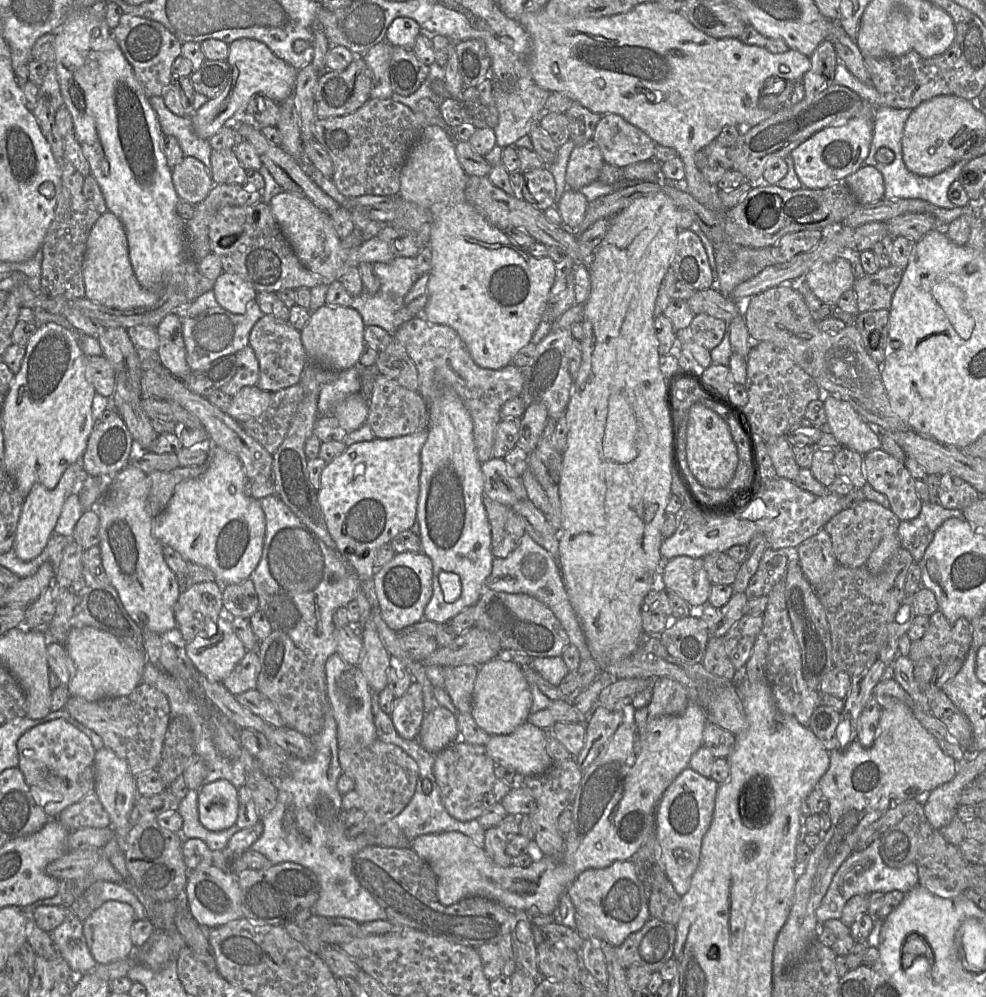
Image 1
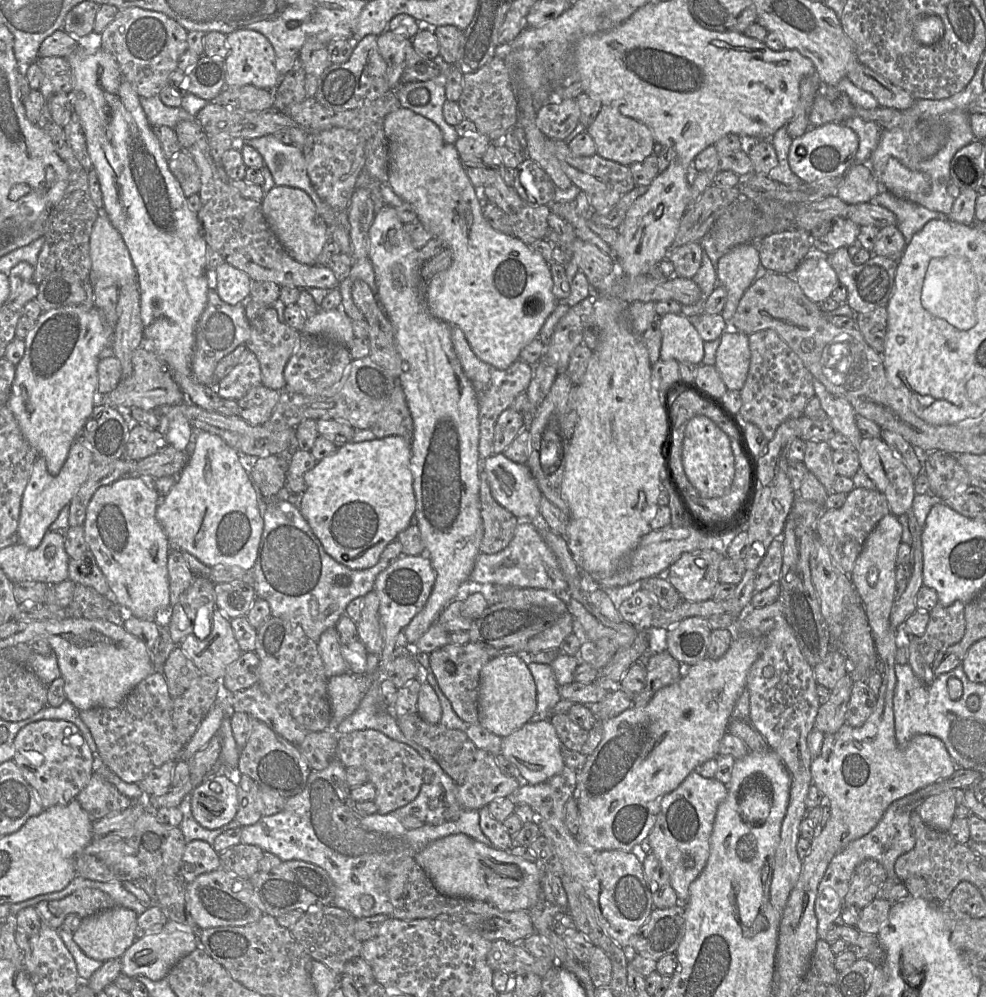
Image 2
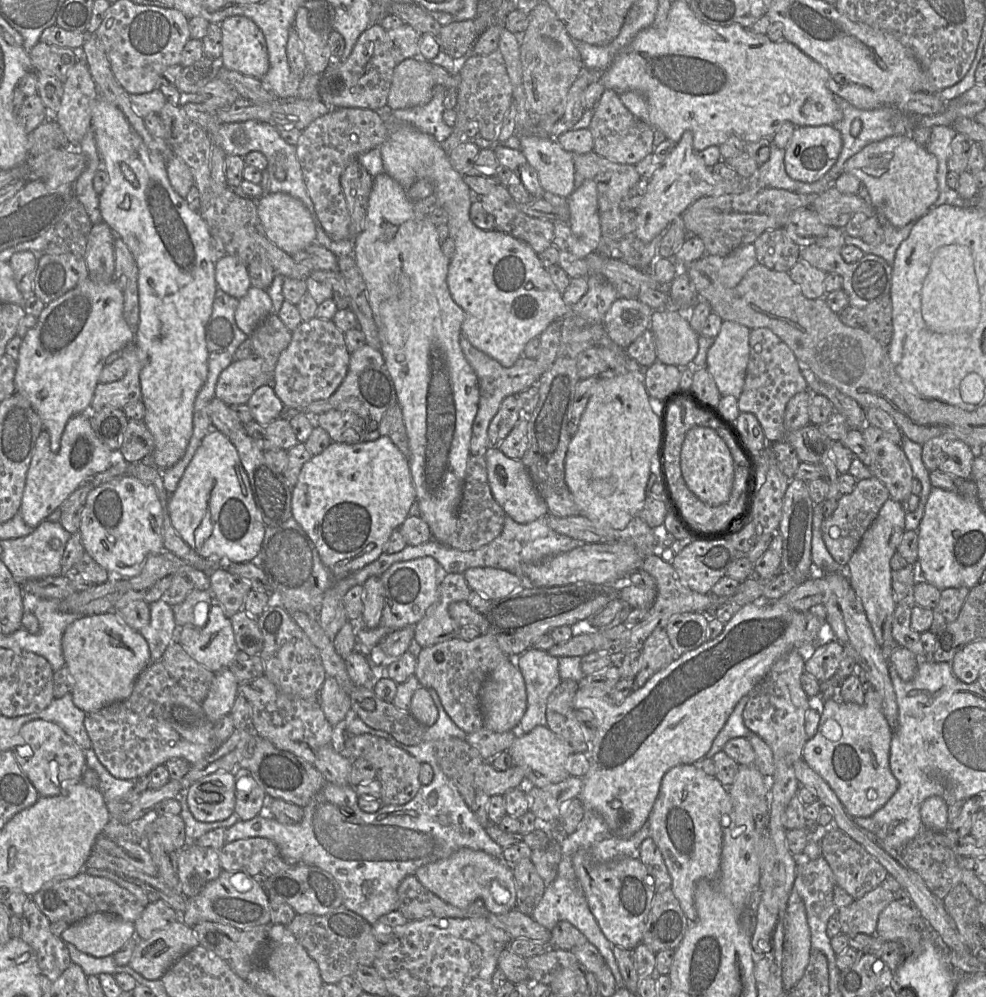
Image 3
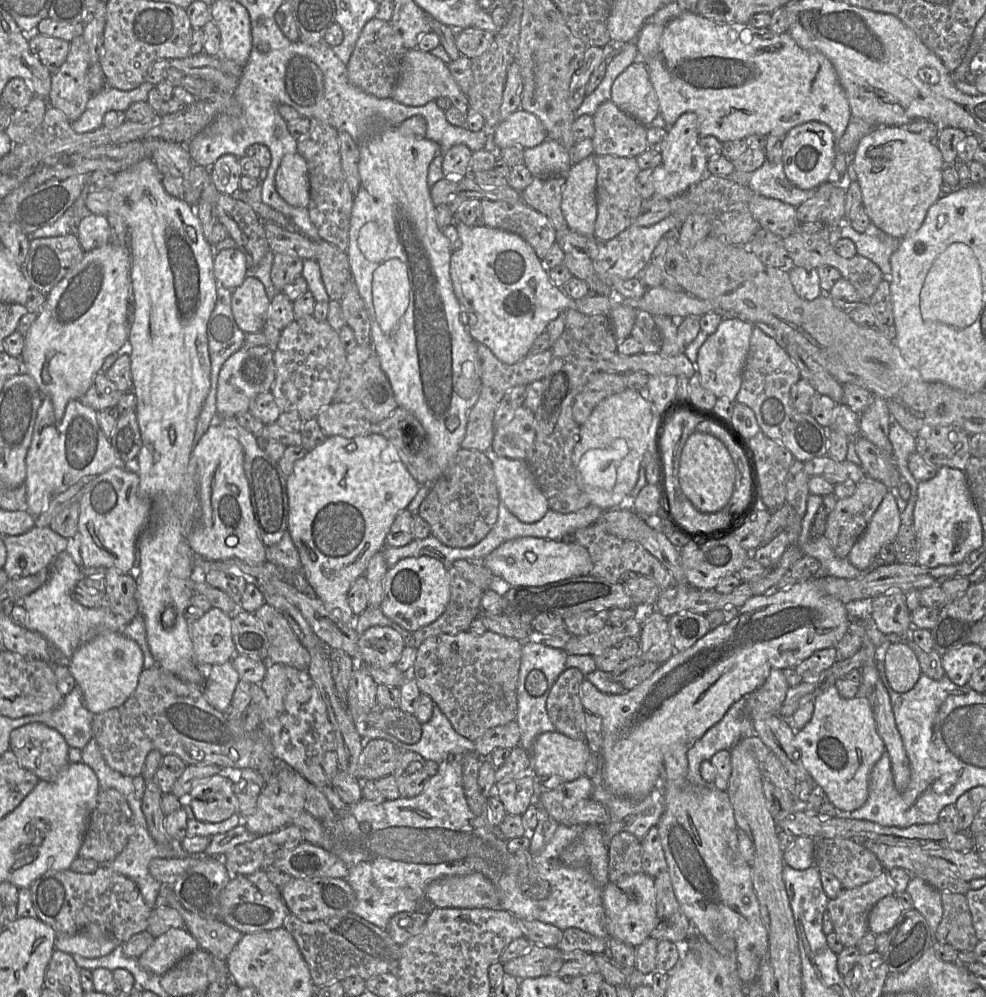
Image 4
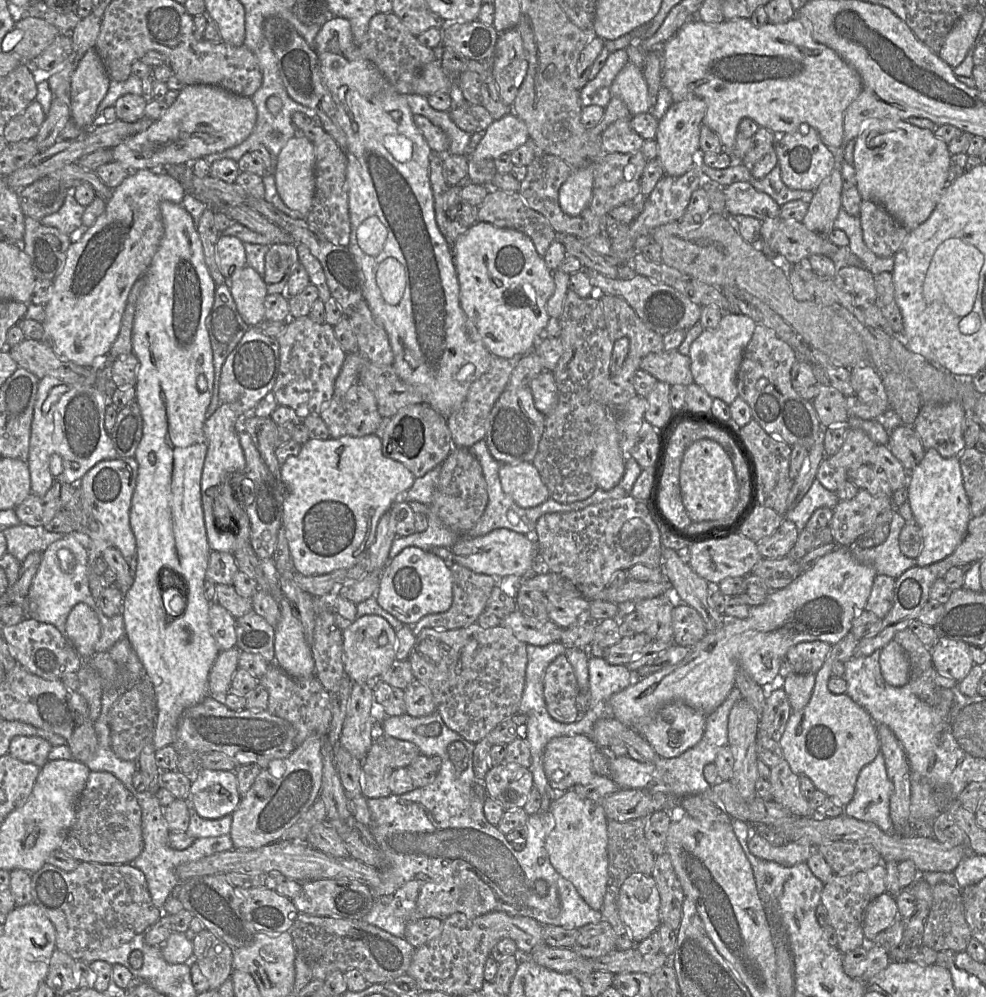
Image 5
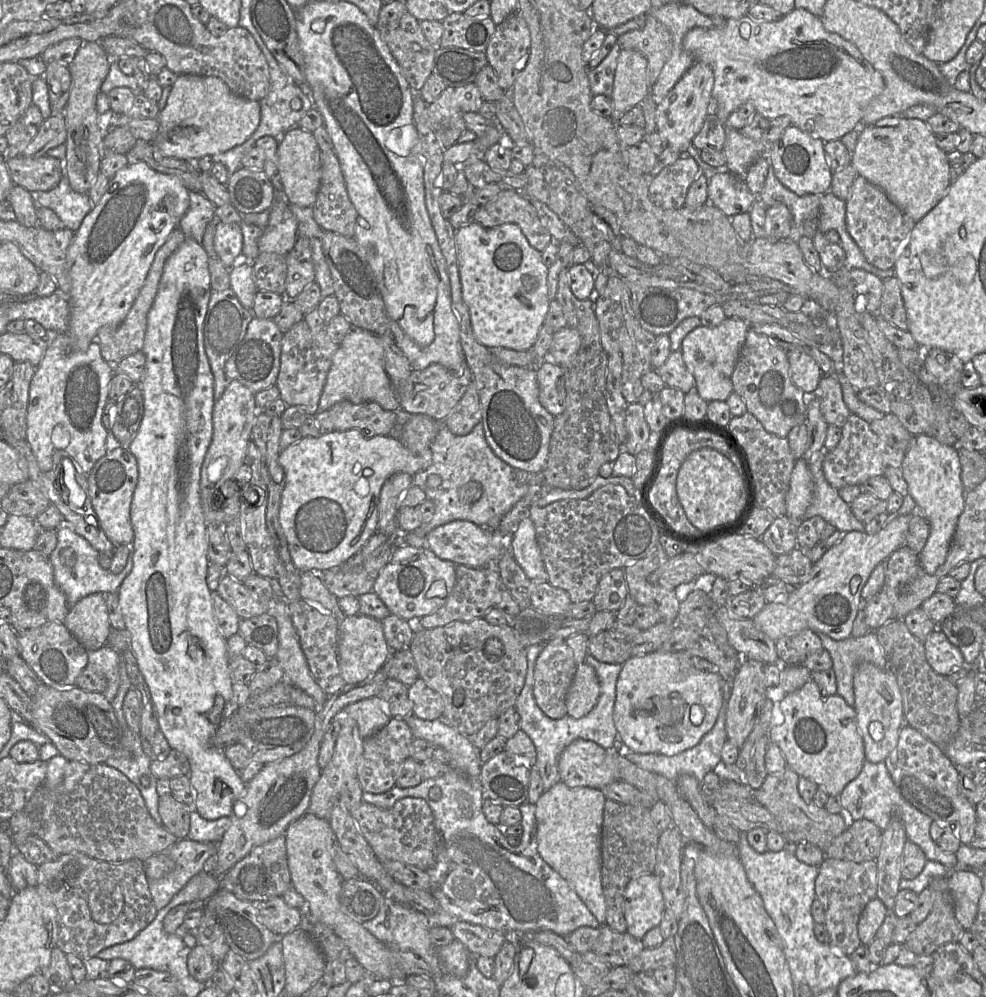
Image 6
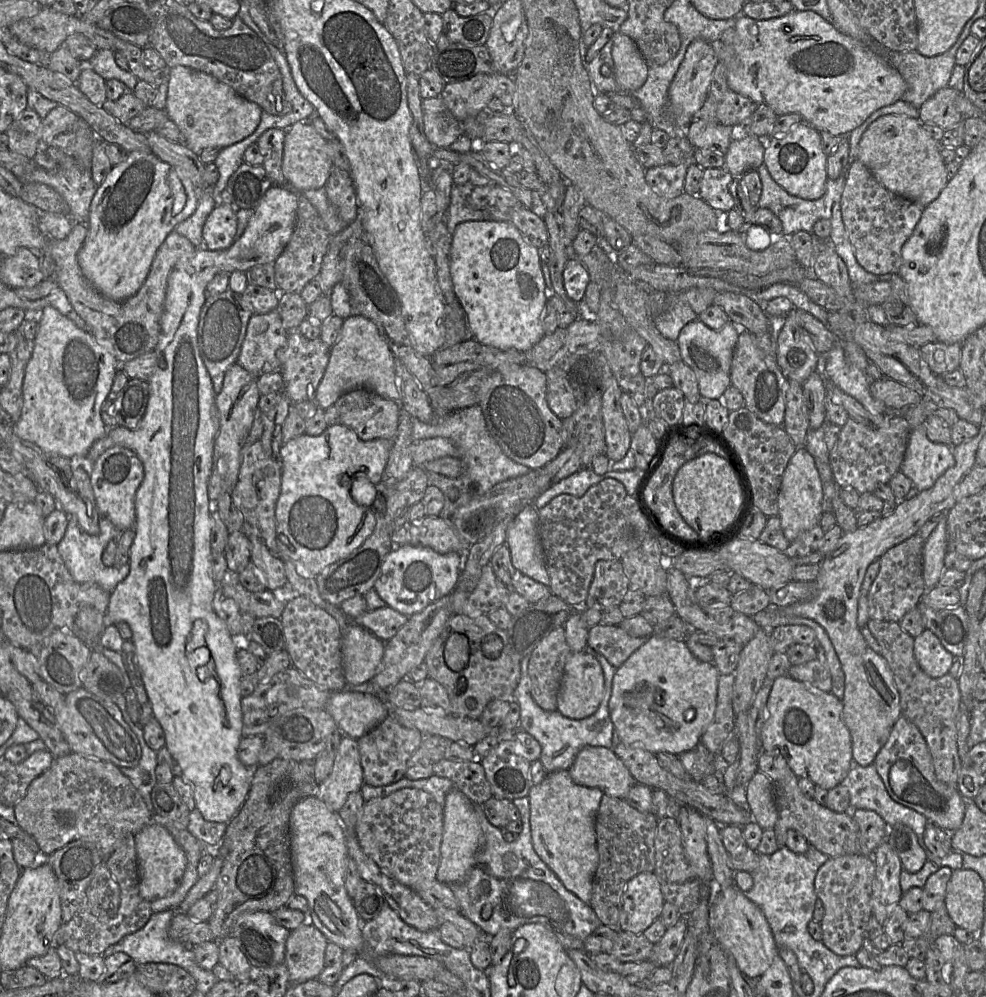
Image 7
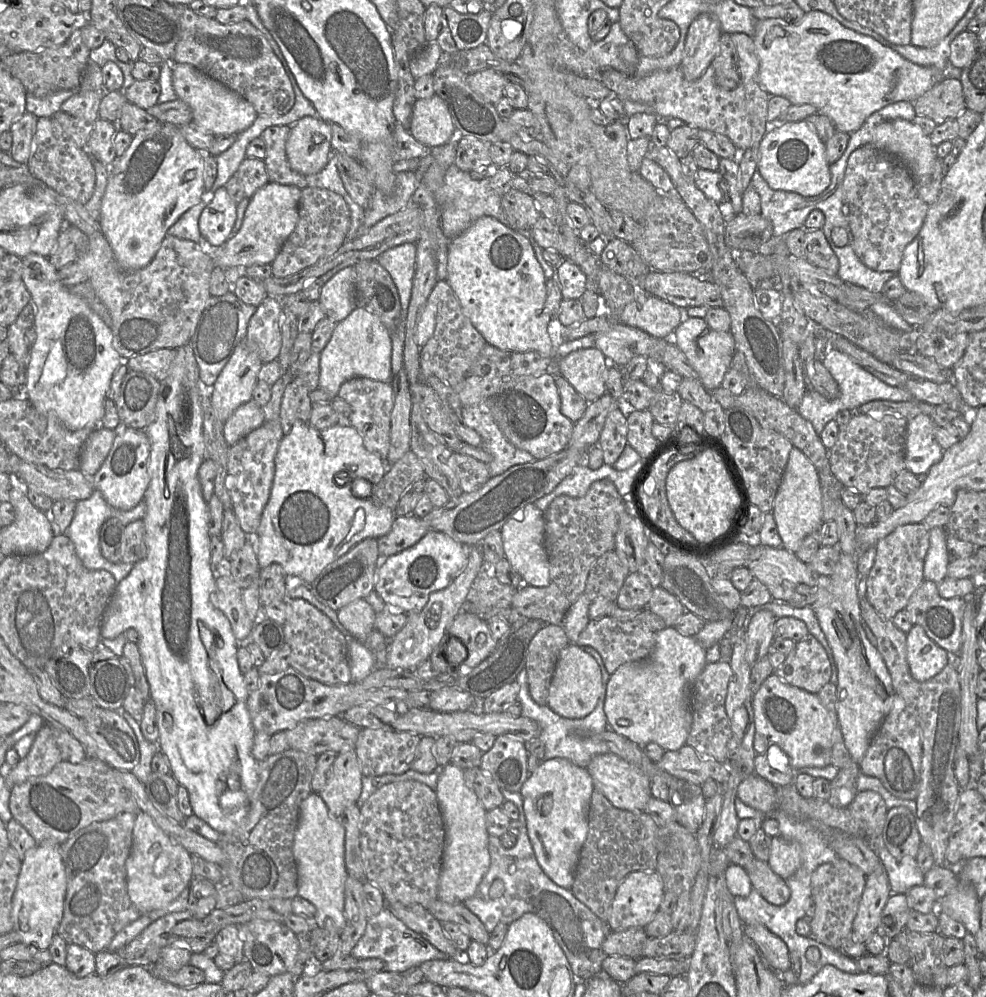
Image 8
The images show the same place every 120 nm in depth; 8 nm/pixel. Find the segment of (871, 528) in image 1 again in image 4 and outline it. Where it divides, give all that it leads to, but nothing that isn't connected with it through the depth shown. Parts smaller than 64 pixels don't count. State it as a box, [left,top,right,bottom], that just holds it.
[824,476,889,557]

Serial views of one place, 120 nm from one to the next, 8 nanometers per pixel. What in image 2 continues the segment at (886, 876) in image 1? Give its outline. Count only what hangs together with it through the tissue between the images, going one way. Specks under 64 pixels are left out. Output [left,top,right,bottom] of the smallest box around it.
[815,796,915,940]

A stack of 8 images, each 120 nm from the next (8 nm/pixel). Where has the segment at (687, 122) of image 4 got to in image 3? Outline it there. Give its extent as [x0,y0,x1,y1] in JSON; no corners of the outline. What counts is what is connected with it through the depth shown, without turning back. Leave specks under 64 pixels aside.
[634,130,759,243]

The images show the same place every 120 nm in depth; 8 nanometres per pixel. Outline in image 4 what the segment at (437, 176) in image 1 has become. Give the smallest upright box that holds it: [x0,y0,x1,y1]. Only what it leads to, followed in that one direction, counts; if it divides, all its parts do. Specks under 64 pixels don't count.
[450,221,626,364]

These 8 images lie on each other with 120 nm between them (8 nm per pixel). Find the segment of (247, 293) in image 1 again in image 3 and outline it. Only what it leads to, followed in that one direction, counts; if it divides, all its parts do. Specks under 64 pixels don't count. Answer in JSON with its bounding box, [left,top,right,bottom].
[215,254,252,300]

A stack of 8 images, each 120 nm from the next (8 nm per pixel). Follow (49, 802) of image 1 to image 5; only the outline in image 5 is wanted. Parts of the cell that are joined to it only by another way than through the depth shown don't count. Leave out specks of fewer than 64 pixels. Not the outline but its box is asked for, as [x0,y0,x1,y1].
[9,735,52,768]

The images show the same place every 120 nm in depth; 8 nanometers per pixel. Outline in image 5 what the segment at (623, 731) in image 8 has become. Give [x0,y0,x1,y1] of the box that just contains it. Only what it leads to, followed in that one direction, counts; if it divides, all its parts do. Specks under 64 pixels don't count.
[630,702,707,758]

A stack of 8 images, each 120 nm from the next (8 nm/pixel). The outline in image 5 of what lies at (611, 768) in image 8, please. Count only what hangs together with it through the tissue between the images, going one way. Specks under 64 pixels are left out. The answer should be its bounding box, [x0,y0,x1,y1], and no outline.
[543,735,598,792]

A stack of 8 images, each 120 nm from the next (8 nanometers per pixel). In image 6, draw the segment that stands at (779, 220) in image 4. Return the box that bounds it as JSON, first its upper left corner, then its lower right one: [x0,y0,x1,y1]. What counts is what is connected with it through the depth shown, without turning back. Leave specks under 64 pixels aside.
[708,172,758,219]

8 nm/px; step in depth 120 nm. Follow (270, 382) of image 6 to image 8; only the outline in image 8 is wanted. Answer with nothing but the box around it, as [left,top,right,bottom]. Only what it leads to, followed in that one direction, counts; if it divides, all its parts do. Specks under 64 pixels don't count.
[246,295,282,363]

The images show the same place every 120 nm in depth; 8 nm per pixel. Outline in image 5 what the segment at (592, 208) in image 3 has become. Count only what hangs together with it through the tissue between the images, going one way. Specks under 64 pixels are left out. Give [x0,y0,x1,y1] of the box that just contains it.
[559,165,594,216]

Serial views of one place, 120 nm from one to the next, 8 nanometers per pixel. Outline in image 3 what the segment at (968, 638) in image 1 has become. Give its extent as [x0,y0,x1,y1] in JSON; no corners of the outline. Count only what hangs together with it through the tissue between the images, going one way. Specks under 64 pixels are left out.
[929,587,970,634]

